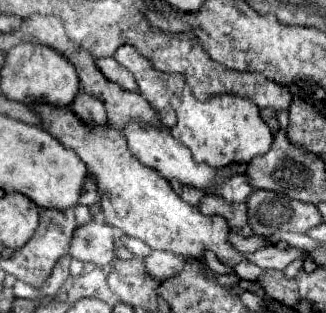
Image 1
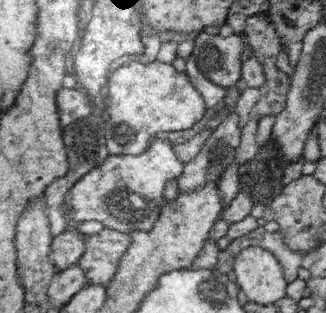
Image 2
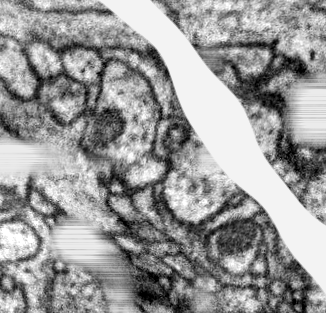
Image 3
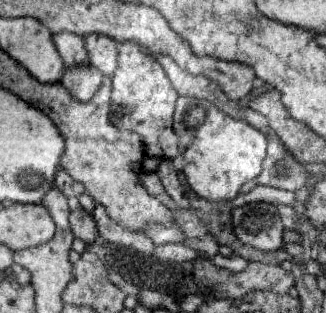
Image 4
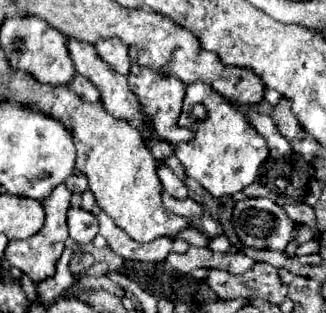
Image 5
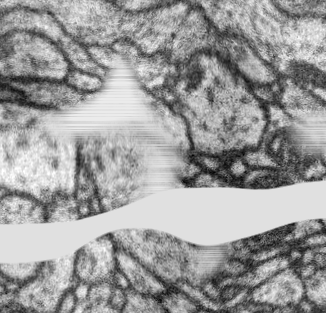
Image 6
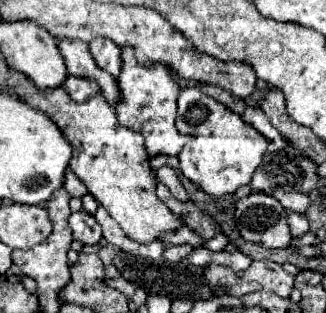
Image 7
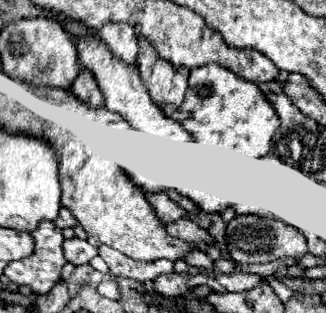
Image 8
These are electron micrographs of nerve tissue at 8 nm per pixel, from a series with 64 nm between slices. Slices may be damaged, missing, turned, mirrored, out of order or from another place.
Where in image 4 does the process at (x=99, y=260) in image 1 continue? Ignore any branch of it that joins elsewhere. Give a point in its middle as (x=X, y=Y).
(x=84, y=227)

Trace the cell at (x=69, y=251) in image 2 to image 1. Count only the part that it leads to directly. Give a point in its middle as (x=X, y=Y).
(x=111, y=68)

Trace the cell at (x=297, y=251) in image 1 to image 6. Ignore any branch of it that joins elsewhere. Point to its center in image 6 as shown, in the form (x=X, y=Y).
(x=261, y=274)

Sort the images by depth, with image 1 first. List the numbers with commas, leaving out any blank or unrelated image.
1, 6, 8, 5, 7, 4, 3, 2

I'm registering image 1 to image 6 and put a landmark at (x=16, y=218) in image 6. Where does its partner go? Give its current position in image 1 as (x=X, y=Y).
(x=13, y=223)

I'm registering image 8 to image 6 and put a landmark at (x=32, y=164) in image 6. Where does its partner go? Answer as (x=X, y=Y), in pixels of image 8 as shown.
(x=14, y=205)

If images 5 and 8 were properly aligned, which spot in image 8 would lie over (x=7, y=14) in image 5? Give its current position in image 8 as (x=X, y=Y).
(x=5, y=12)

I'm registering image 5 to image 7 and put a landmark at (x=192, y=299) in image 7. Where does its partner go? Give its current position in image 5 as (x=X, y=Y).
(x=183, y=301)

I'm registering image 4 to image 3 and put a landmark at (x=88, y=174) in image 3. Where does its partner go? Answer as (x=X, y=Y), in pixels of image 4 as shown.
(x=112, y=151)

